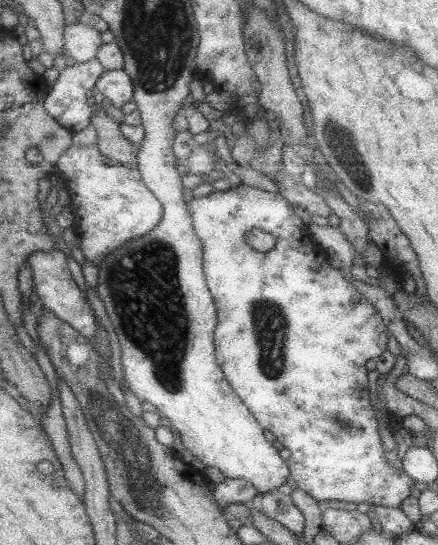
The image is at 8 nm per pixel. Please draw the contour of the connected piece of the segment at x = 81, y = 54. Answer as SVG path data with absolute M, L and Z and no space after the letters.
M88 19L64 26L64 54L76 63L84 63L95 58L101 46L101 34L88 24Z

